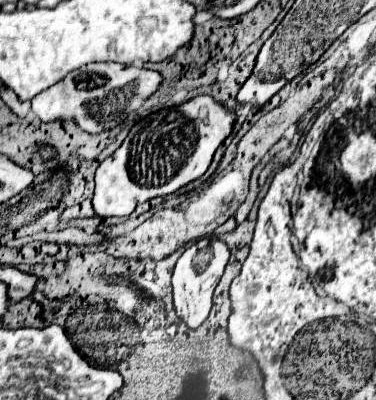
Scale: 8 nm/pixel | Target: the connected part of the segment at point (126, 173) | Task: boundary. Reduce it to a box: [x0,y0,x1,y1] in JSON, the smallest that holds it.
[92,96,234,216]

